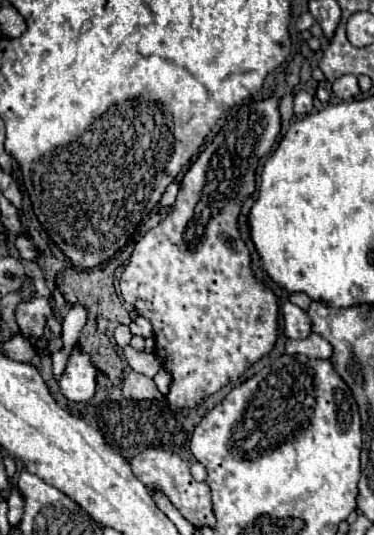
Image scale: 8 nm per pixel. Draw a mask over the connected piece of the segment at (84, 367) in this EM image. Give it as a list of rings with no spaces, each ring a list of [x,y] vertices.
[[[71,352],[67,368],[59,380],[61,394],[75,404],[89,402],[95,394],[95,376],[97,368],[91,364],[91,358],[85,352]]]

